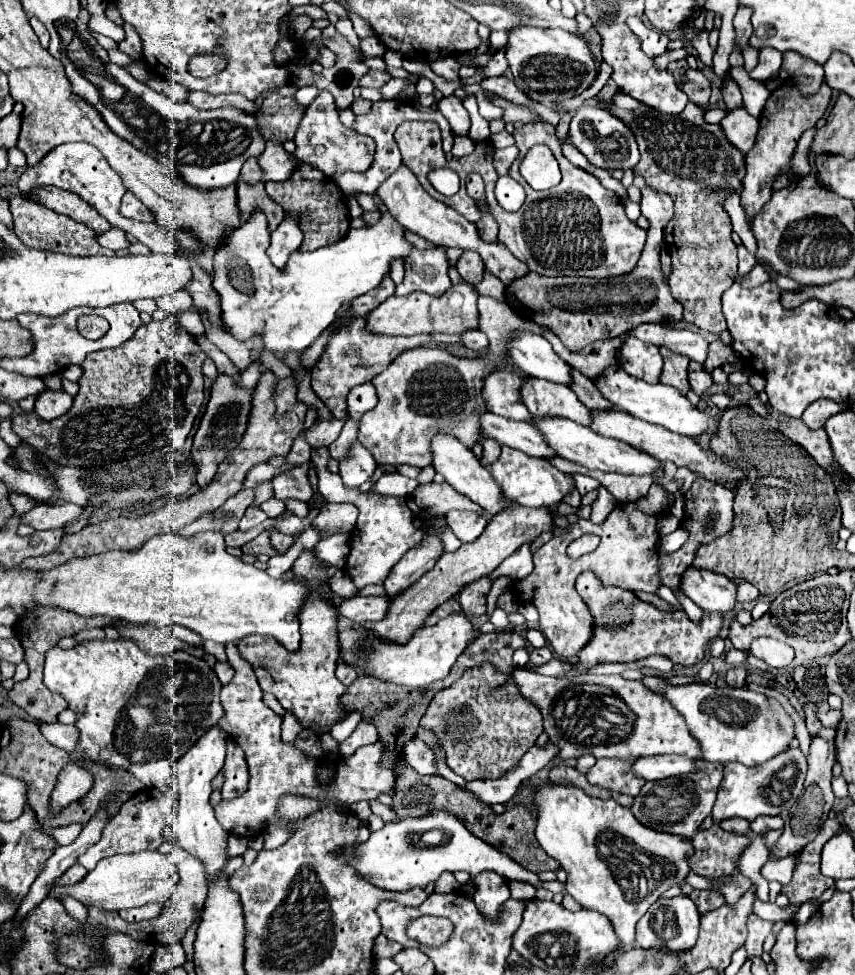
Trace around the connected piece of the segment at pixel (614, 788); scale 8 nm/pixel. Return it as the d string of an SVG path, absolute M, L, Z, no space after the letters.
M601 758L597 764L587 772L589 784L607 788L611 792L623 792L629 796L637 796L641 786L645 784L643 778L637 778L629 772L627 760L615 760L615 758Z

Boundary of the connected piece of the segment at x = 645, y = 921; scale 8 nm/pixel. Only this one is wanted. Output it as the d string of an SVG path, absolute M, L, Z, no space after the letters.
M689 896L659 898L645 912L645 916L637 922L637 946L641 946L641 948L669 948L669 950L691 948L697 940L699 918L701 918L701 914L697 910L697 904Z

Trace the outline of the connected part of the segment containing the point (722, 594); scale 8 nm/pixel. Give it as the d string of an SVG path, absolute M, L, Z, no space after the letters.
M695 566L681 576L681 590L705 612L725 612L737 603L737 586L729 578Z

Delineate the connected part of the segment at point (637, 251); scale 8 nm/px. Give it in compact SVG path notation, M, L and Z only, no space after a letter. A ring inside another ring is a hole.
M545 120L527 122L527 124L523 124L523 128L513 132L515 144L519 148L519 156L517 156L515 164L511 166L509 174L527 192L527 200L523 202L523 208L517 210L517 212L503 210L497 204L495 196L493 196L495 182L497 182L497 172L493 168L493 150L495 148L489 142L477 142L475 150L467 158L459 158L459 160L455 158L455 160L447 162L447 168L455 170L459 174L459 178L461 178L461 190L455 196L443 196L437 190L433 190L433 186L427 180L427 172L433 170L433 166L435 166L433 146L439 146L439 142L431 142L433 138L427 138L425 130L417 134L417 124L427 124L427 122L405 122L395 132L395 140L401 146L403 164L409 166L409 170L417 176L417 180L421 182L421 186L427 190L427 194L431 198L435 198L439 202L445 202L453 210L461 212L461 216L465 216L469 222L477 222L481 218L483 210L479 210L479 204L467 194L465 180L473 172L479 174L483 178L483 182L485 182L487 208L489 208L491 216L497 220L497 224L499 224L499 242L505 244L515 258L525 262L531 272L537 272L541 276L609 278L609 276L627 274L629 270L633 270L637 266L637 260L639 260L639 256L643 252L643 246L645 246L647 232L625 216L623 202L619 200L619 196L615 192L607 190L591 172L587 172L587 170L583 170L579 166L573 166L561 154L561 144L555 138L555 128L549 122L545 122ZM535 144L545 144L547 148L551 148L553 156L557 160L561 160L563 180L551 190L535 192L533 188L529 188L529 184L523 180L523 176L519 172L519 164L523 162L529 148L535 146Z

